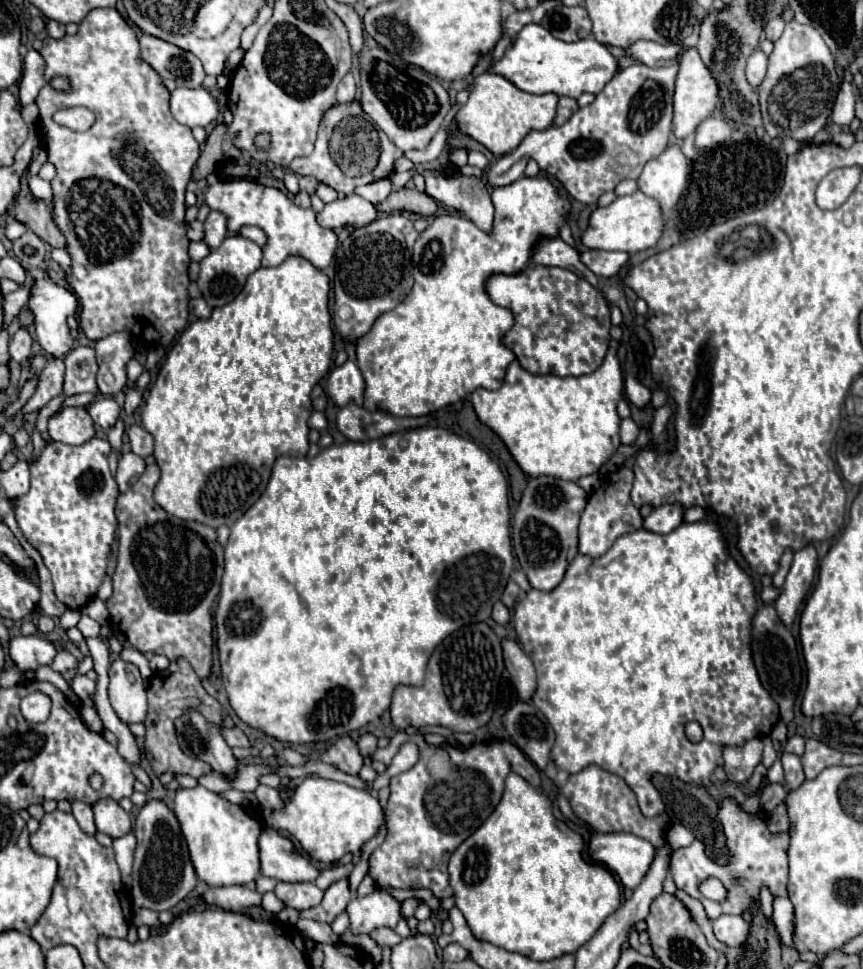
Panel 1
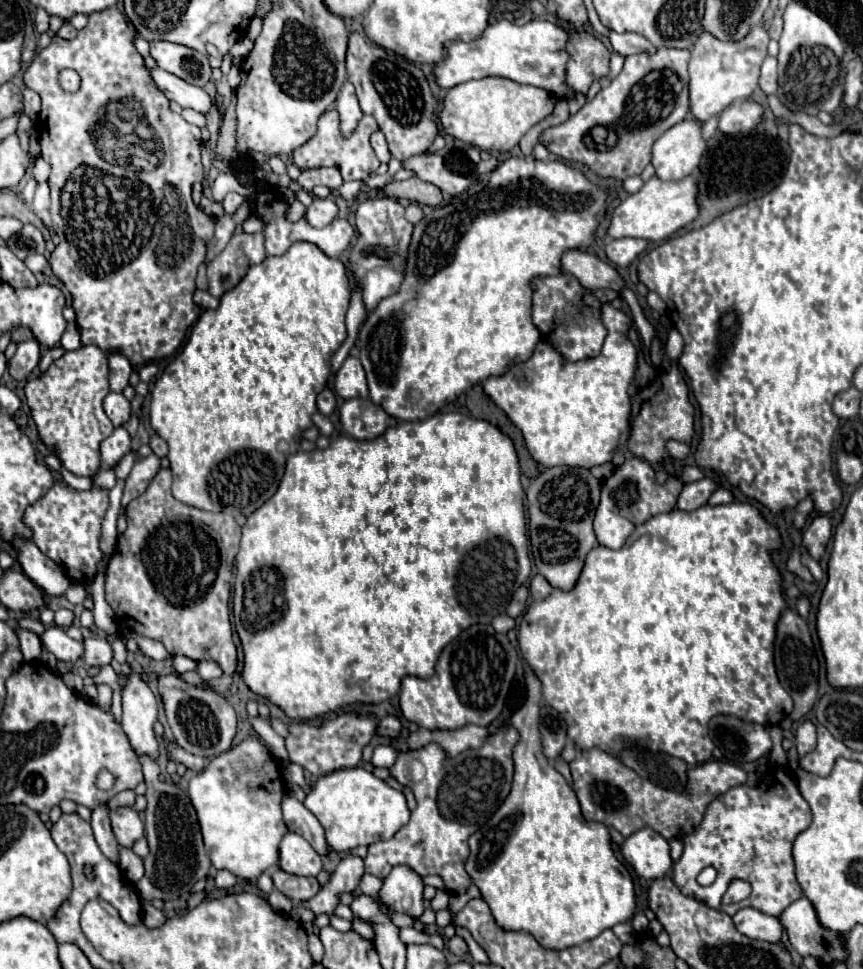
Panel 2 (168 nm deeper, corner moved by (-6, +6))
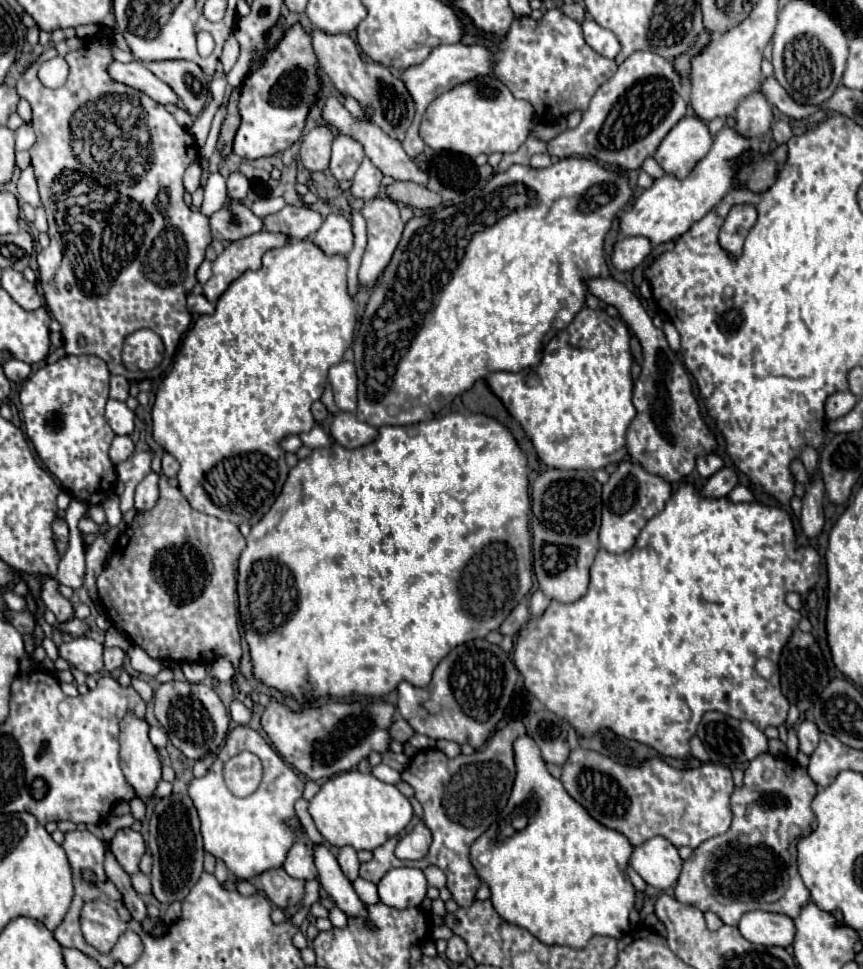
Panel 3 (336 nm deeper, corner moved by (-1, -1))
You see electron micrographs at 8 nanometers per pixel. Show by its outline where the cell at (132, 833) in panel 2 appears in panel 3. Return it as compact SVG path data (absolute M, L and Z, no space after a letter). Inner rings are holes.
M122 829L116 833L116 837L112 839L110 851L114 853L116 861L120 863L120 867L128 873L134 875L140 871L140 859L146 853L146 845L140 833L132 831L132 829Z

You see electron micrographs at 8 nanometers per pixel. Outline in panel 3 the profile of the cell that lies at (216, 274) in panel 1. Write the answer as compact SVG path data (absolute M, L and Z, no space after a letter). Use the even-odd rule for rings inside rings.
M260 231L246 239L230 243L214 261L214 275L204 285L204 295L210 303L216 303L218 297L228 289L228 285L238 279L248 269L258 269L262 265L262 255L268 249L284 247L286 237L278 233Z

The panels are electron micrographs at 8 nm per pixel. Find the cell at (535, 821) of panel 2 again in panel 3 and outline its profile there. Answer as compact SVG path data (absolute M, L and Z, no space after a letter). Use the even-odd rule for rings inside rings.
M528 735L516 739L514 755L516 755L516 771L518 773L516 773L516 781L514 781L508 805L502 809L502 813L496 819L496 823L492 823L490 829L484 835L480 835L476 839L476 843L472 845L472 865L478 871L478 877L490 887L490 891L492 891L490 901L494 903L494 909L508 923L526 927L534 937L538 937L538 939L542 939L542 943L550 943L550 945L566 945L566 947L578 949L578 947L584 947L596 935L608 935L608 937L616 937L616 939L622 937L630 929L628 913L634 909L634 901L636 901L636 889L634 889L634 885L628 879L628 861L630 861L630 855L634 851L632 843L622 833L618 833L618 831L598 823L578 801L574 801L568 795L568 791L564 789L562 781L548 773L548 769L544 765L544 759L540 757L540 751L538 751L538 745L534 743L534 739L530 739Z

